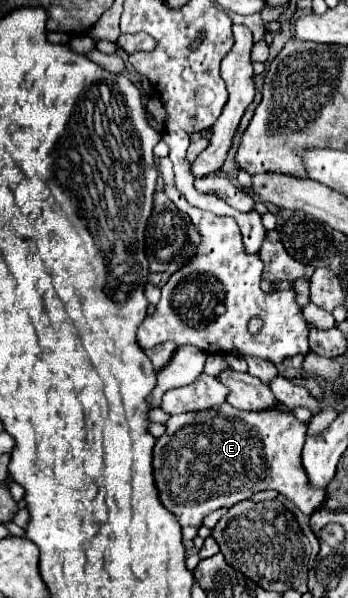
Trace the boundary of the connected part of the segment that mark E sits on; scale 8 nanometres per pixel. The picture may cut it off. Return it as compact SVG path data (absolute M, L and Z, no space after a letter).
M221 403L197 413L173 415L167 421L167 431L157 439L153 449L155 485L161 495L161 503L177 515L179 523L197 525L219 507L231 507L243 499L249 499L257 491L273 489L293 501L299 511L311 515L325 501L325 489L313 489L307 485L307 475L301 465L301 451L305 443L307 425L297 421L293 413L281 409L263 411L239 411L229 403Z

